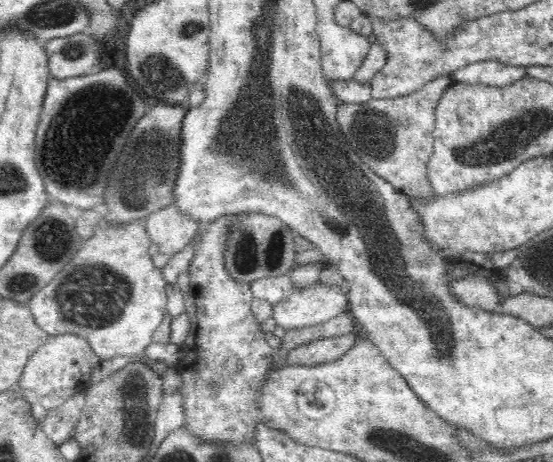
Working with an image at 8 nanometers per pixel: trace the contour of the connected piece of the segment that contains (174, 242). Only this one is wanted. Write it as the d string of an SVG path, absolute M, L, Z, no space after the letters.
M175 204L151 214L145 220L148 235L158 245L161 255L173 256L184 250L195 240L198 231L197 221L183 215Z

